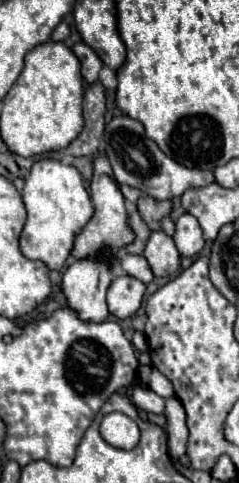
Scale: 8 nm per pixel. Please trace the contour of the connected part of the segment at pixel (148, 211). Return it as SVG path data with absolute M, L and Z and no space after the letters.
M142 196L138 198L136 202L138 206L138 212L140 216L144 218L144 222L148 224L150 230L160 230L160 220L164 216L168 216L168 206L170 206L170 212L172 212L172 202L160 202L160 200L154 200L150 196Z

